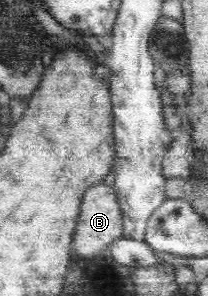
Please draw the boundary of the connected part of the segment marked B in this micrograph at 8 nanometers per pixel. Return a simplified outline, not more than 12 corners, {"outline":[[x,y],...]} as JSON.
{"outline":[[114,187],[84,195],[71,250],[90,259],[122,237]]}

